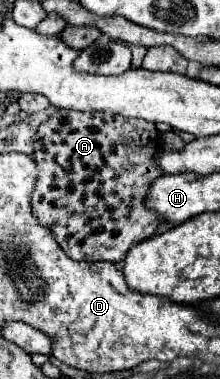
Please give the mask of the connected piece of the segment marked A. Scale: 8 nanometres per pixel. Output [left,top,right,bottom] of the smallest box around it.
[33,110,161,262]

